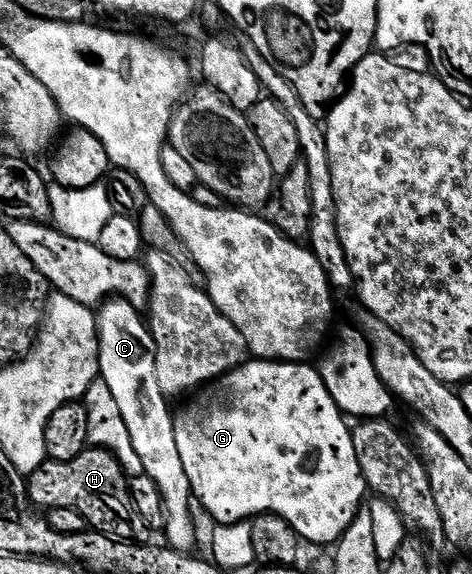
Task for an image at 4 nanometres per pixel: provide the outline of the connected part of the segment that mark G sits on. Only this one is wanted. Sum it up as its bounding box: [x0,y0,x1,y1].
[174,360,369,547]

